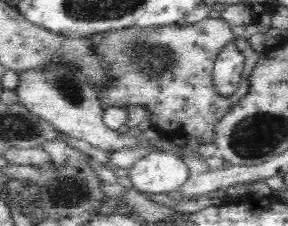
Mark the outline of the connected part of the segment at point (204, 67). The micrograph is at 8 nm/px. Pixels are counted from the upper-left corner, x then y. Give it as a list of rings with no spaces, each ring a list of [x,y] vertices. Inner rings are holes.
[[[208,17],[189,25],[178,22],[164,26],[122,27],[105,33],[88,34],[88,41],[91,41],[96,55],[100,57],[101,62],[104,62],[105,72],[107,72],[107,85],[97,94],[104,111],[114,106],[115,108],[143,106],[147,110],[152,127],[159,132],[160,138],[178,140],[180,136],[190,136],[196,138],[201,144],[214,141],[214,128],[218,120],[246,96],[252,70],[256,67],[258,56],[261,56],[261,53],[252,49],[248,39],[234,35],[228,21],[222,18]],[[230,43],[234,43],[245,56],[245,66],[238,90],[230,96],[220,96],[214,88],[212,71],[220,50]]]

